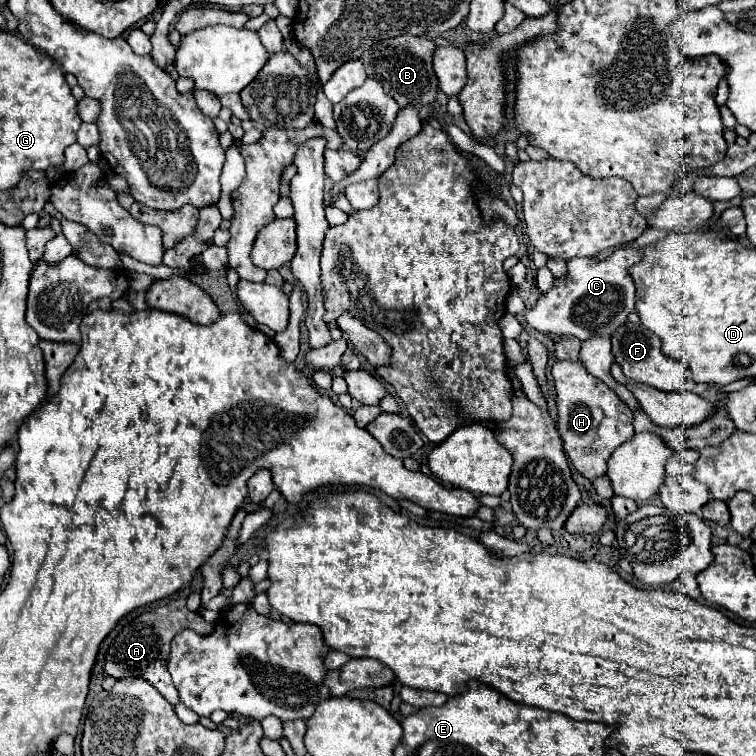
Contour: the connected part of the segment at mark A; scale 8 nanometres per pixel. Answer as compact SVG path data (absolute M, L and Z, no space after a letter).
M176 598L166 604L156 606L152 610L142 612L140 616L132 618L128 624L122 626L122 630L118 632L118 636L106 650L104 672L116 680L140 676L140 678L148 680L172 706L176 706L180 702L180 698L178 698L178 690L174 688L174 684L170 680L166 660L170 654L170 640L174 638L174 634L182 632L184 628L200 628L200 634L210 634L214 630L214 624L206 622L198 612L190 612L186 608L184 598Z

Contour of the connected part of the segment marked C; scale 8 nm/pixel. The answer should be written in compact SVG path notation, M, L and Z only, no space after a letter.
M636 248L616 250L606 260L596 258L572 258L566 262L568 272L564 278L554 278L554 286L542 294L536 306L526 312L526 321L541 334L554 342L564 336L574 336L578 340L588 340L592 336L612 336L620 328L628 314L634 310L634 284L628 276L628 266L640 260Z

